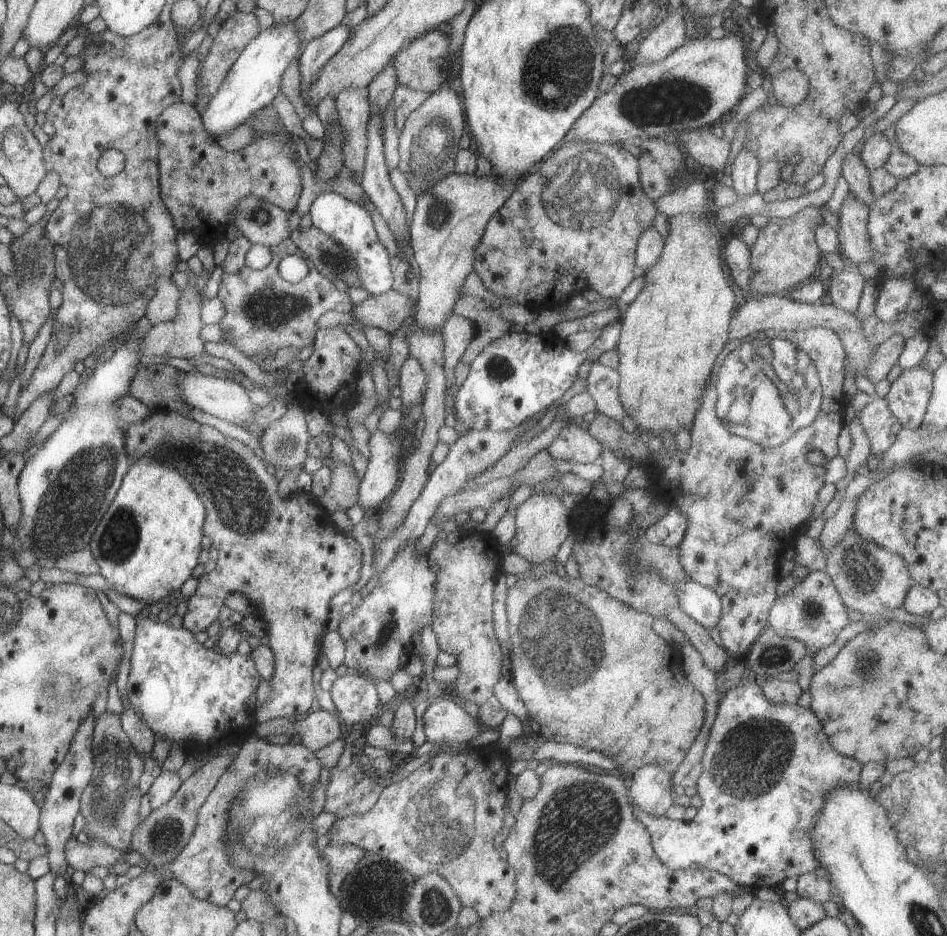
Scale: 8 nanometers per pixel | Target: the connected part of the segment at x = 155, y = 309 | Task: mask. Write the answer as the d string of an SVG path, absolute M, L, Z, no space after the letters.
M158 278L154 288L156 297L149 303L148 312L145 314L153 326L174 320L180 300L180 290L170 278Z

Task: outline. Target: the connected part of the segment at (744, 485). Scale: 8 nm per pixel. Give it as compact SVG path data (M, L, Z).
M813 328L810 331L790 333L766 330L761 336L790 340L798 350L810 356L817 365L816 371L823 390L822 404L816 420L811 426L796 432L782 445L766 448L726 430L716 412L717 392L710 380L704 388L702 400L689 429L691 445L688 451L678 449L673 454L666 450L667 446L662 448L662 452L650 451L637 432L626 432L621 422L600 412L596 413L588 428L594 440L611 449L620 460L626 460L630 467L644 468L647 461L647 478L652 482L658 497L668 505L676 506L688 518L686 535L678 546L680 564L690 581L702 584L720 596L722 616L716 627L722 637L722 647L736 658L746 654L769 626L770 608L778 597L776 587L781 577L780 564L785 552L793 548L795 540L812 516L818 492L825 484L825 466L812 466L806 460L806 454L811 450L819 450L828 461L838 455L837 443L844 424L842 412L849 403L844 391L846 354L837 335L833 335L828 329Z

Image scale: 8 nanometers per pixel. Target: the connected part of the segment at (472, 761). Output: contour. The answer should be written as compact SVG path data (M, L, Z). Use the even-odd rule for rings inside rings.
M496 744L488 745L487 747L465 748L464 750L446 748L444 752L432 756L426 764L416 768L410 776L404 778L400 782L390 783L374 804L374 808L370 808L366 814L350 814L346 818L340 818L332 826L330 830L330 843L332 846L344 846L344 844L352 844L358 846L362 850L379 854L386 862L394 862L405 870L408 870L414 877L422 877L429 873L437 873L442 876L448 884L450 884L454 894L458 896L463 907L471 907L476 910L478 917L482 920L489 918L493 913L498 913L502 910L507 910L508 906L514 901L516 896L516 874L514 868L507 861L502 860L499 856L499 849L496 847L496 838L500 830L503 828L504 818L508 814L506 800L508 789L511 785L511 776L509 768L514 764L515 760L509 757L509 746L504 748L498 747Z

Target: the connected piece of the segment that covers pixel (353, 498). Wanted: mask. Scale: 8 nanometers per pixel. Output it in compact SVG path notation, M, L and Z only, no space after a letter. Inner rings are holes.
M332 462L329 464L331 484L328 492L319 499L322 508L327 513L336 510L349 510L358 503L359 478L356 470L342 462Z

